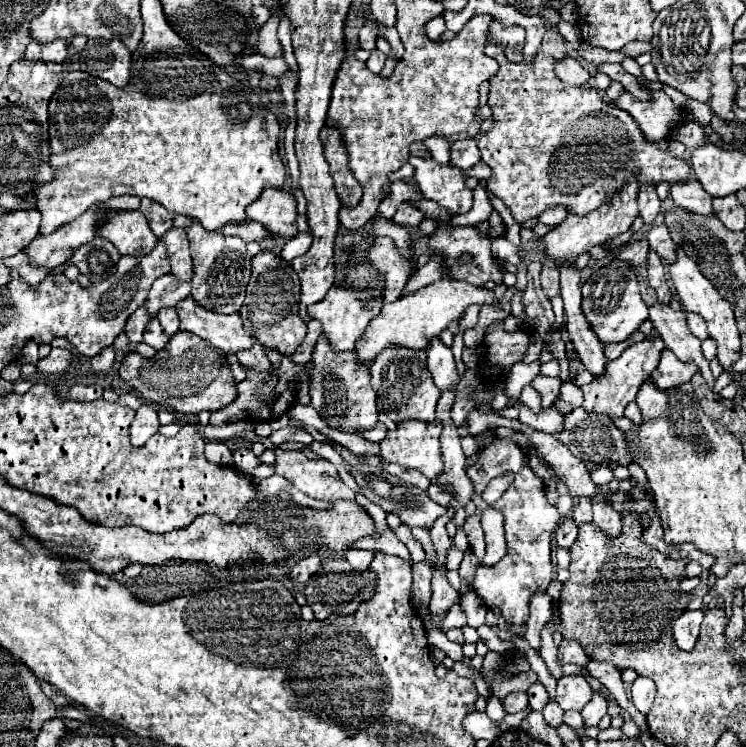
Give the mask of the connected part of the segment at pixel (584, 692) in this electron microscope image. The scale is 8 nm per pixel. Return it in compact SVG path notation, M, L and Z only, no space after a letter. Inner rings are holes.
M564 675L556 687L556 701L564 711L584 709L584 705L592 699L592 695L594 691L590 683L580 675Z

